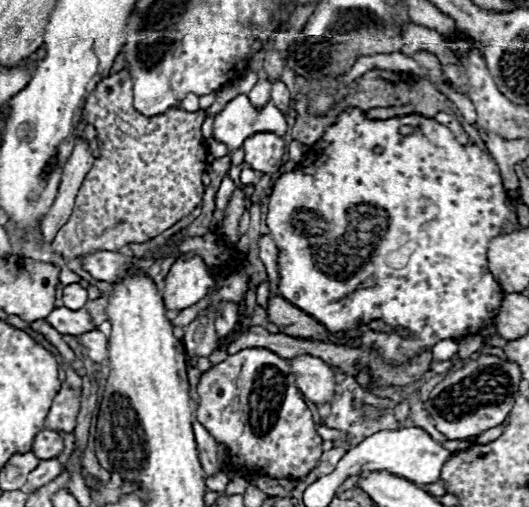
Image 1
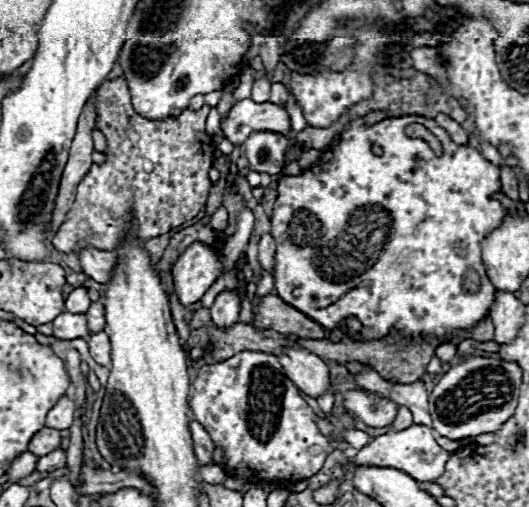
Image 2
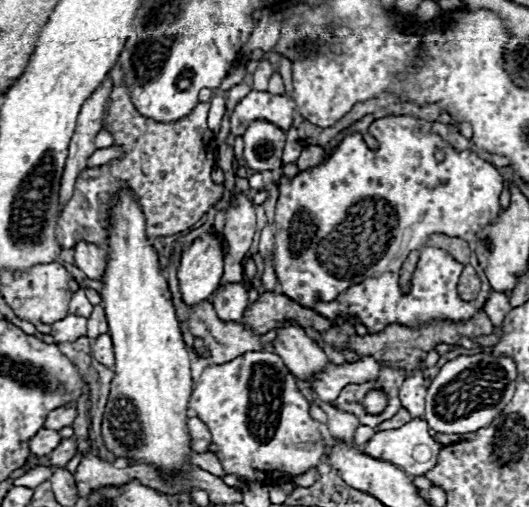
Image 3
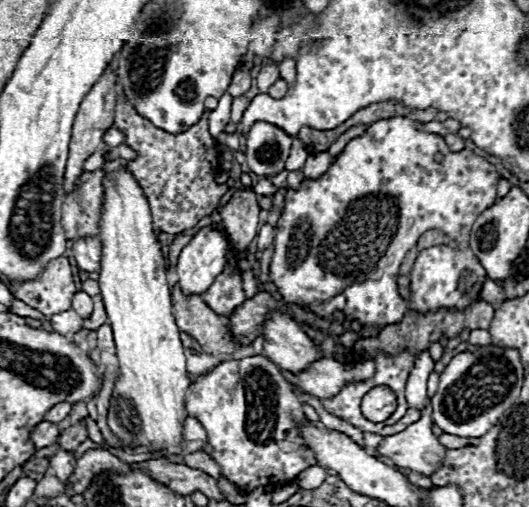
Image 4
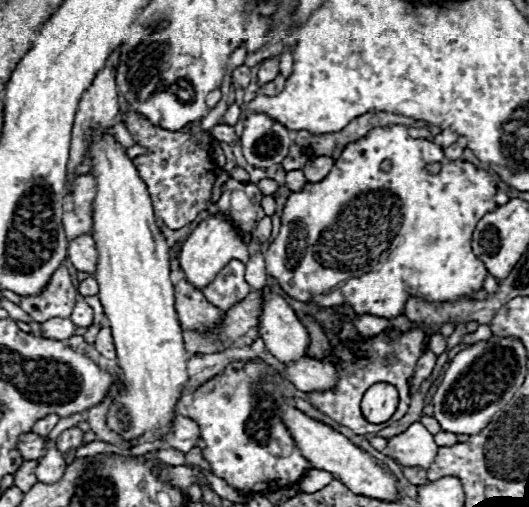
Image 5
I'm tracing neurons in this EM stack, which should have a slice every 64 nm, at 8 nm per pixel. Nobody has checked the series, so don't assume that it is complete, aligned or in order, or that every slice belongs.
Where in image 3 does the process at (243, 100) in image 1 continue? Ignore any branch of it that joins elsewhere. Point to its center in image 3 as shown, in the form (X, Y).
(460, 68)

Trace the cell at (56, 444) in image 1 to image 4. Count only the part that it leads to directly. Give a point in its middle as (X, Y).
(45, 435)

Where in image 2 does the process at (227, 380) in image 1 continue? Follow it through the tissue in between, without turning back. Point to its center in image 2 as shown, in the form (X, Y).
(253, 411)

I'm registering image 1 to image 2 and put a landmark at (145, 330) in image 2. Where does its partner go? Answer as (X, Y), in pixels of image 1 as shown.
(144, 327)

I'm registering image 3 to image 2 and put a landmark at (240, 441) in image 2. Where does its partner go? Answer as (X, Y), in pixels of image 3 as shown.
(241, 437)

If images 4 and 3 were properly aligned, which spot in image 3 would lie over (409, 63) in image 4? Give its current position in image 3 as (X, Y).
(406, 68)

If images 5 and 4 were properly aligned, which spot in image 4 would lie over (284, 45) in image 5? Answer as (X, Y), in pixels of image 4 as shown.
(286, 44)

